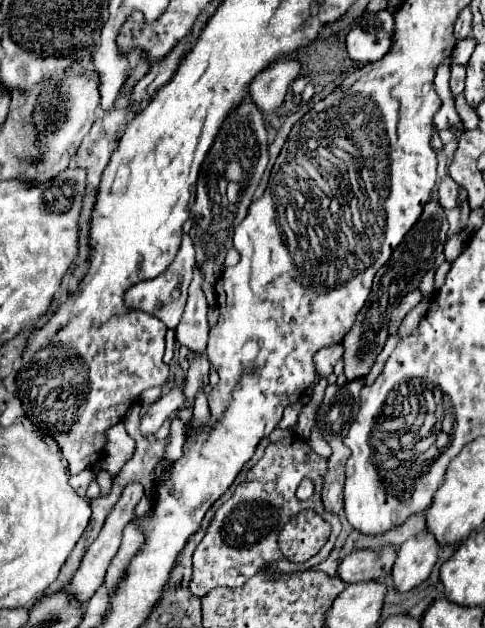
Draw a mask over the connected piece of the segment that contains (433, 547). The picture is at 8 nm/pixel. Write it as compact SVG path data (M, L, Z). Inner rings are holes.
M422 531L410 537L398 549L398 559L392 569L394 587L400 593L404 593L424 583L438 561L438 551L440 551L440 543L434 539L432 533Z

